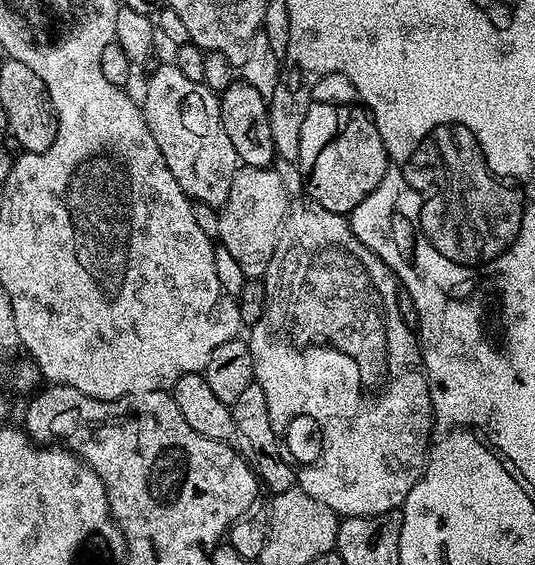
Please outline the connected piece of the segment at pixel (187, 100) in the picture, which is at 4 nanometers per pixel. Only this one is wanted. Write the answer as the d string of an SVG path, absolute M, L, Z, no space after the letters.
M168 62L153 70L144 88L142 111L146 126L150 126L150 134L154 134L154 142L158 142L158 150L162 150L162 158L166 158L166 166L170 166L170 174L174 174L178 186L182 186L189 200L196 204L208 204L217 210L223 208L238 171L238 161L234 146L222 126L219 95L211 92L204 83L190 82L190 78L186 78L175 63Z

